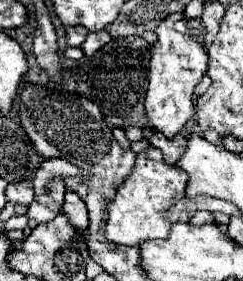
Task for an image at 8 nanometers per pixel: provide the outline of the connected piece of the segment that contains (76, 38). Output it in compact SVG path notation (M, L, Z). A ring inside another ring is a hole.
M74 25L74 27L66 27L66 43L70 47L80 47L84 43L88 35L88 29L84 29L84 25Z

